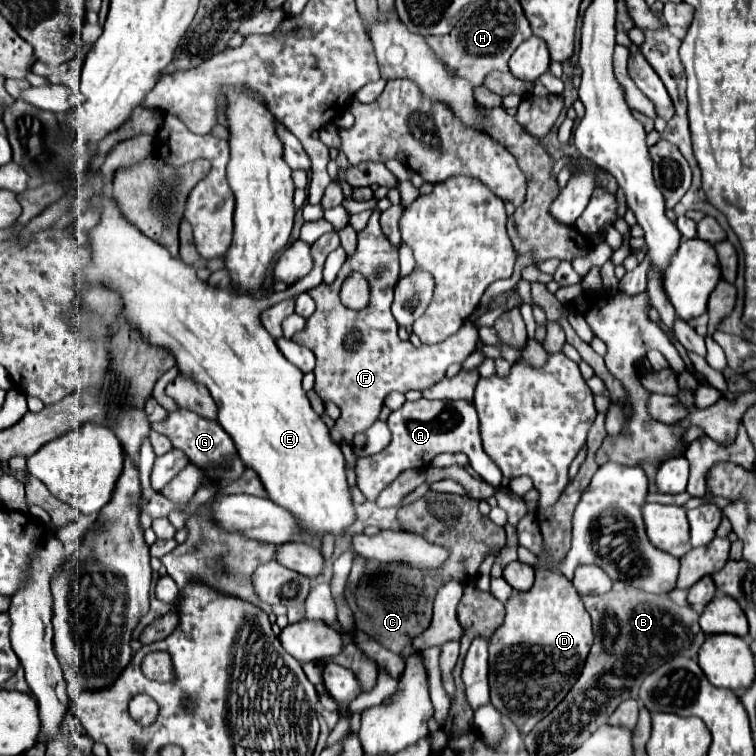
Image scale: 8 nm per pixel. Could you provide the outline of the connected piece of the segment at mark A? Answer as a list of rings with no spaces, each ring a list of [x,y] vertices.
[[[417,399],[417,401],[405,401],[401,409],[393,411],[387,419],[389,429],[393,433],[393,439],[389,447],[377,455],[363,457],[355,465],[357,475],[357,487],[365,495],[367,501],[375,501],[377,495],[395,481],[403,471],[407,469],[429,469],[431,461],[439,453],[465,453],[469,457],[471,467],[489,483],[497,485],[501,481],[501,469],[489,459],[489,455],[483,451],[481,445],[481,433],[479,433],[479,417],[471,403],[465,401],[431,401],[431,399]]]

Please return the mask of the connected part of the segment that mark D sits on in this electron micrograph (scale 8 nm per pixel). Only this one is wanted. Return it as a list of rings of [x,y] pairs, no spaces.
[[[535,571],[535,585],[529,591],[513,591],[505,605],[503,625],[489,637],[489,687],[491,703],[517,725],[521,733],[529,733],[545,715],[549,715],[579,679],[587,653],[593,645],[591,617],[571,581],[555,571]]]

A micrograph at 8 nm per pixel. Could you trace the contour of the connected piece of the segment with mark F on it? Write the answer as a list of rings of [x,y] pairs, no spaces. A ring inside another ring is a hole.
[[[379,209],[371,213],[367,227],[357,235],[355,253],[347,255],[345,261],[349,271],[359,271],[369,281],[371,285],[369,307],[353,311],[339,301],[341,281],[345,279],[345,265],[343,265],[333,283],[323,281],[307,291],[315,301],[317,309],[307,319],[305,329],[293,335],[293,341],[303,343],[317,357],[315,393],[325,401],[331,399],[341,409],[341,417],[329,431],[331,439],[337,445],[341,445],[341,441],[347,441],[351,445],[357,433],[369,429],[381,413],[383,399],[391,391],[407,393],[409,389],[427,389],[435,385],[445,377],[447,367],[451,363],[463,363],[475,351],[477,343],[477,329],[471,325],[471,321],[465,321],[455,335],[435,345],[415,347],[411,341],[401,341],[397,337],[397,321],[391,315],[391,301],[393,301],[393,287],[399,279],[399,255],[397,247],[383,235],[379,215],[381,215]]]

